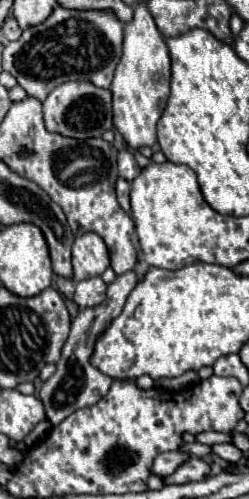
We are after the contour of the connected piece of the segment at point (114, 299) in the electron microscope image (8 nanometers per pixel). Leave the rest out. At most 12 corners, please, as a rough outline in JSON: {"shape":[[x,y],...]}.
{"shape":[[120,274],[100,306],[74,318],[62,358],[40,388],[52,426],[96,404],[112,379],[94,344],[138,282]]}

